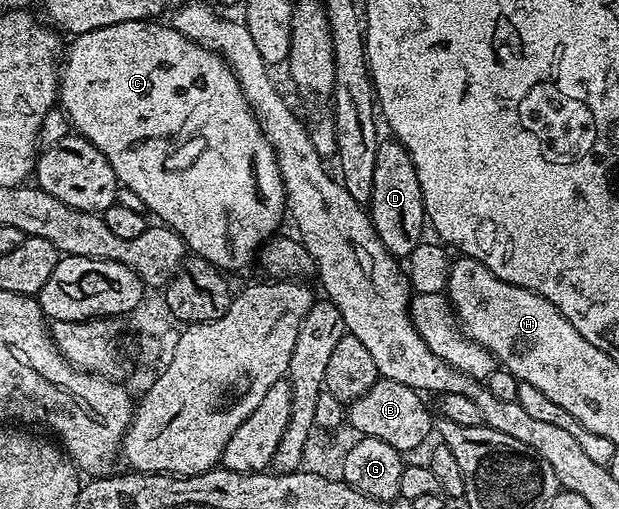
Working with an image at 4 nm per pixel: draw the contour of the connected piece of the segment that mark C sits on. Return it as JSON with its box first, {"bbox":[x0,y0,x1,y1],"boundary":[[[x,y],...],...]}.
{"bbox":[58,20,286,272],"boundary":[[[158,20],[108,24],[108,28],[96,28],[92,32],[77,35],[64,54],[64,65],[58,80],[58,102],[69,116],[71,127],[89,142],[96,144],[96,148],[100,148],[104,156],[108,156],[108,164],[112,164],[112,172],[116,172],[119,183],[136,192],[136,196],[144,200],[147,211],[151,215],[154,213],[158,217],[155,219],[161,225],[178,233],[191,255],[208,260],[223,272],[242,270],[249,262],[255,261],[258,251],[262,249],[262,243],[279,233],[278,225],[281,224],[282,218],[284,222],[286,193],[282,187],[280,168],[274,159],[274,149],[272,144],[268,144],[256,116],[251,112],[248,100],[230,70],[230,65],[215,50],[196,44],[188,36],[176,32],[173,25],[161,26],[162,24]]]}

